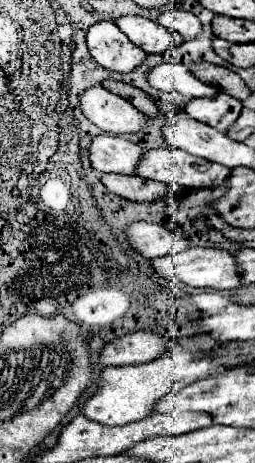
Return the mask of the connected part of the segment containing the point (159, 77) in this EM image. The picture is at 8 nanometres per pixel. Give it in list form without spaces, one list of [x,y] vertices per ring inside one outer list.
[[[162,62],[148,70],[146,80],[152,88],[158,88],[162,92],[172,92],[172,90],[180,92],[186,102],[192,98],[208,98],[208,96],[218,94],[216,88],[212,88],[210,84],[204,84],[196,76],[192,76],[192,72],[184,64]]]

